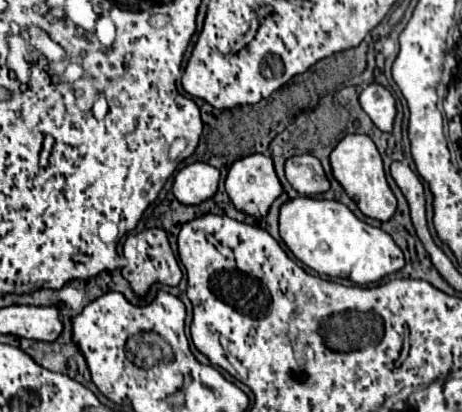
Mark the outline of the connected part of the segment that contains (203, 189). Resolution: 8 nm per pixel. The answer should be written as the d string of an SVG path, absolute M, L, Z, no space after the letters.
M209 163L185 165L173 179L173 195L185 205L197 205L215 195L219 169Z

